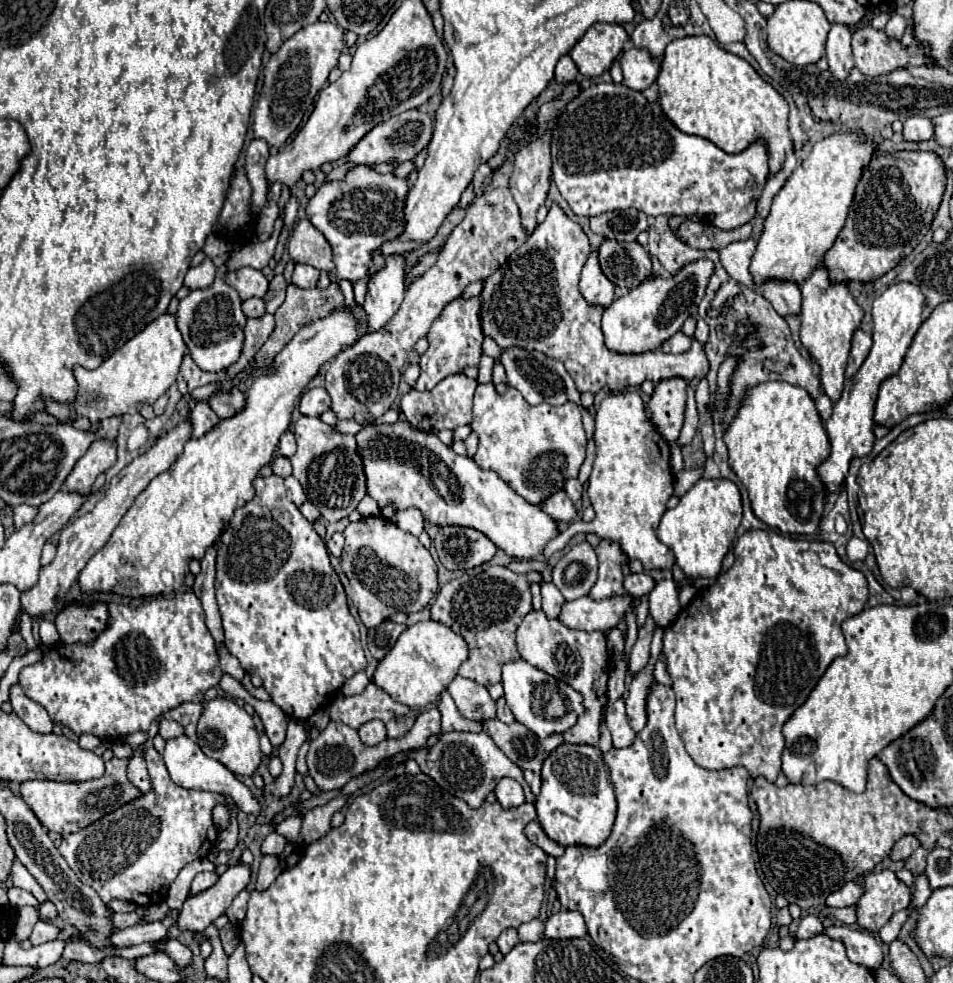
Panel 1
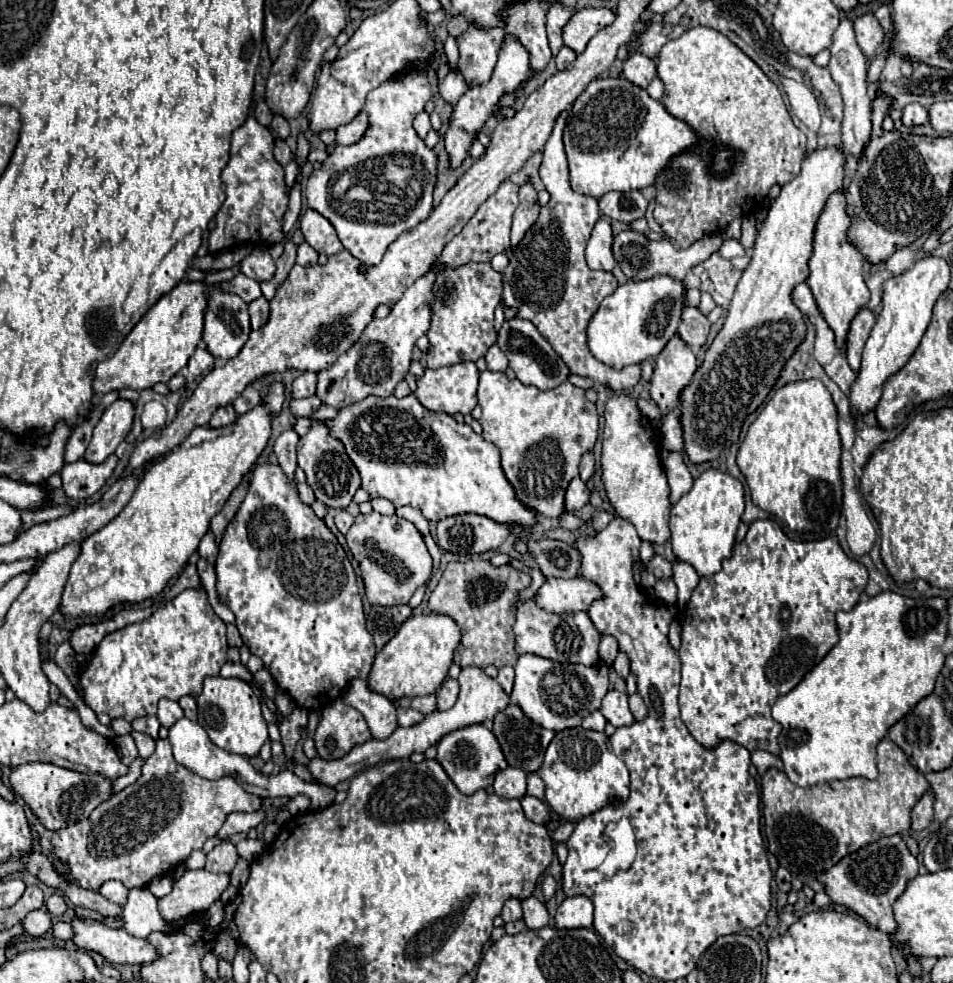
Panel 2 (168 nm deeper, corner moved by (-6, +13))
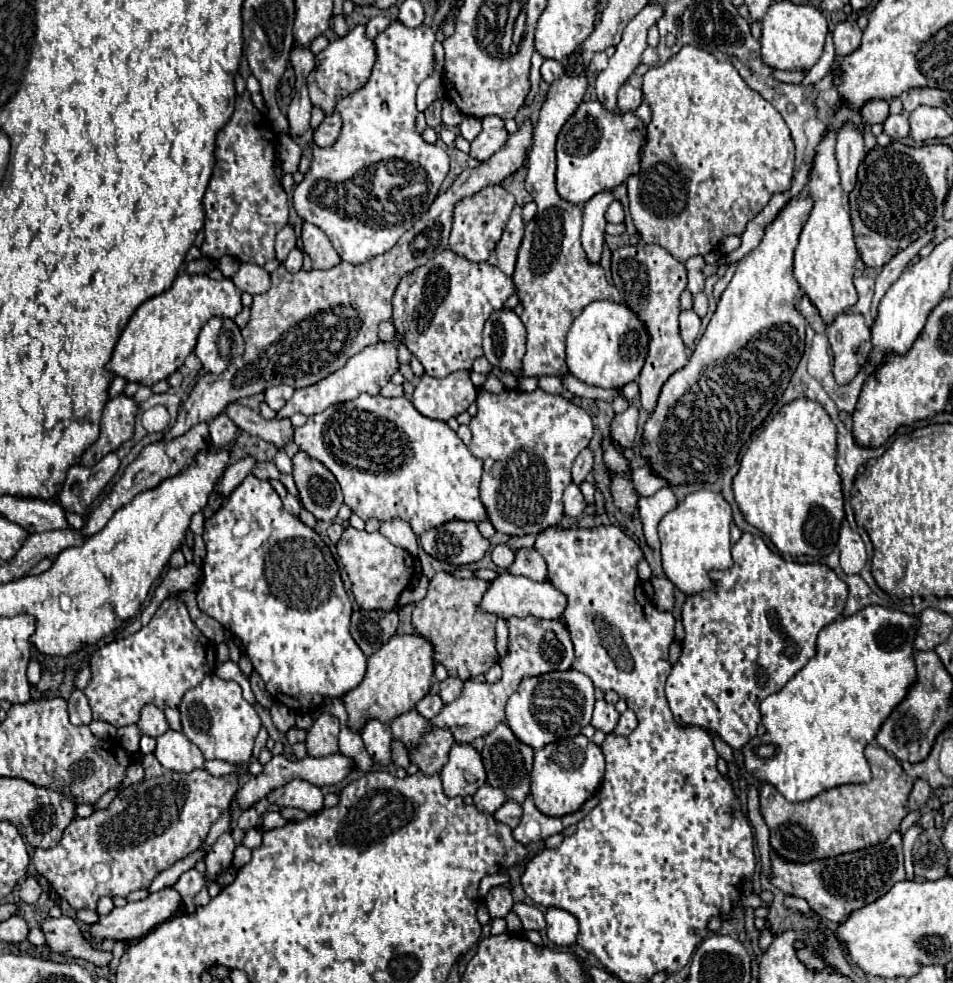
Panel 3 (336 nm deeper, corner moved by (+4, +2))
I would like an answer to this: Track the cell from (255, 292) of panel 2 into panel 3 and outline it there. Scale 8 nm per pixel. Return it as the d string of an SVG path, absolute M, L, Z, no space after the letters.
M178 274L166 292L148 298L134 312L114 348L108 370L124 376L128 382L136 380L144 386L152 386L174 374L184 364L184 358L196 346L200 328L210 318L234 318L240 310L240 290L232 280L218 282L208 278L208 274Z

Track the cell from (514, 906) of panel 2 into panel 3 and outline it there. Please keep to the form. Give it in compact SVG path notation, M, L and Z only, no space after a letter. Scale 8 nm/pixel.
M506 886L490 888L490 892L486 894L486 906L488 906L488 912L492 918L504 918L514 906L510 890Z

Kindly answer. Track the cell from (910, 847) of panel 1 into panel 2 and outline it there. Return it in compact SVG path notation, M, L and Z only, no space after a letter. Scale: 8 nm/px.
M928 791L912 809L912 831L924 831L932 823L932 805L934 805L934 795Z

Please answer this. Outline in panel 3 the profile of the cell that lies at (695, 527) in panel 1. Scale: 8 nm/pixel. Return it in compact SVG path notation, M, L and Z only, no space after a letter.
M698 490L688 494L672 512L668 512L660 524L658 534L662 542L662 568L668 580L686 596L714 588L714 580L708 576L712 570L728 570L732 566L730 556L730 504L712 490Z

